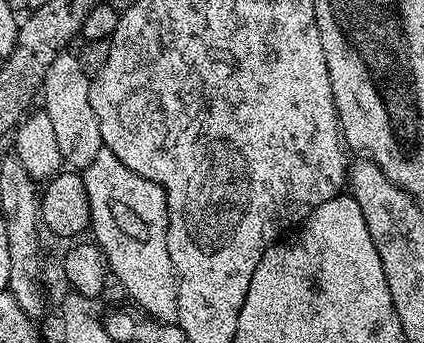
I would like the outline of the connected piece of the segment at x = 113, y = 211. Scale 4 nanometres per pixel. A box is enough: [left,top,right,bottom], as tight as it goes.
[83,145,179,324]

